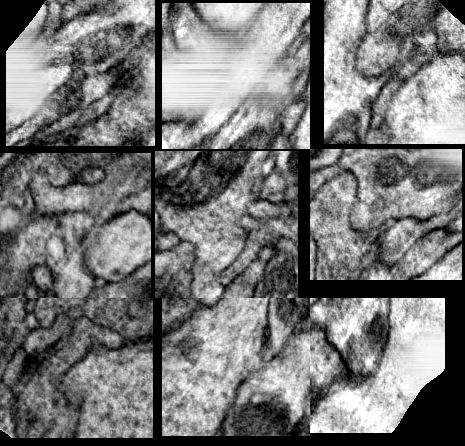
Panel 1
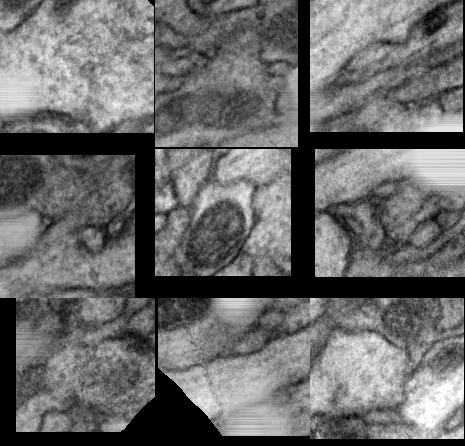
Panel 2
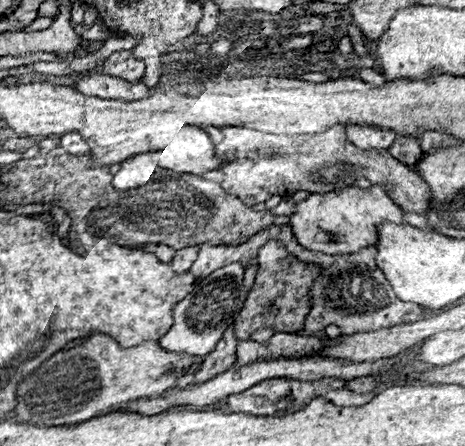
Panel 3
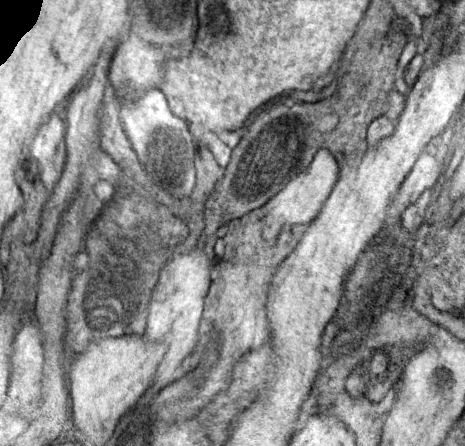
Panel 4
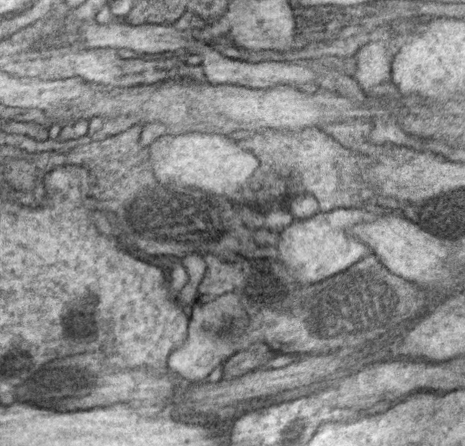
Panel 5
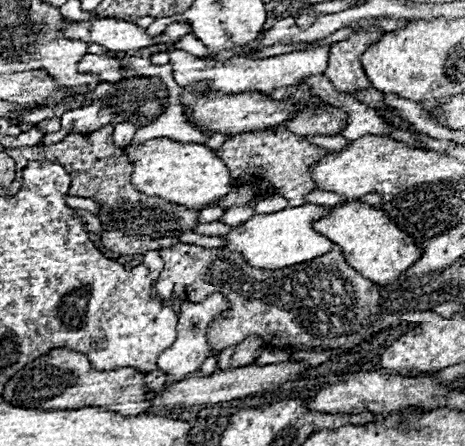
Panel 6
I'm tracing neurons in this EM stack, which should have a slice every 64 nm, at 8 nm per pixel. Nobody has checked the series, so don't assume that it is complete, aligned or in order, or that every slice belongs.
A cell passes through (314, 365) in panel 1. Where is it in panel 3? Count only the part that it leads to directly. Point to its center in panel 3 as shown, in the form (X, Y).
(224, 356)

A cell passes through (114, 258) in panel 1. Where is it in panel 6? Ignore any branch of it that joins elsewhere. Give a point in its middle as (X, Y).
(189, 175)

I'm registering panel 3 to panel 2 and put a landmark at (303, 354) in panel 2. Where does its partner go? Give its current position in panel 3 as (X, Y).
(394, 106)

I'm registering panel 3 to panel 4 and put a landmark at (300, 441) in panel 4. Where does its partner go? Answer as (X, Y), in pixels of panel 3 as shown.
(413, 69)

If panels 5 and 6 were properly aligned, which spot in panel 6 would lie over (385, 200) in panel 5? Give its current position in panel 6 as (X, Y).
(363, 195)

